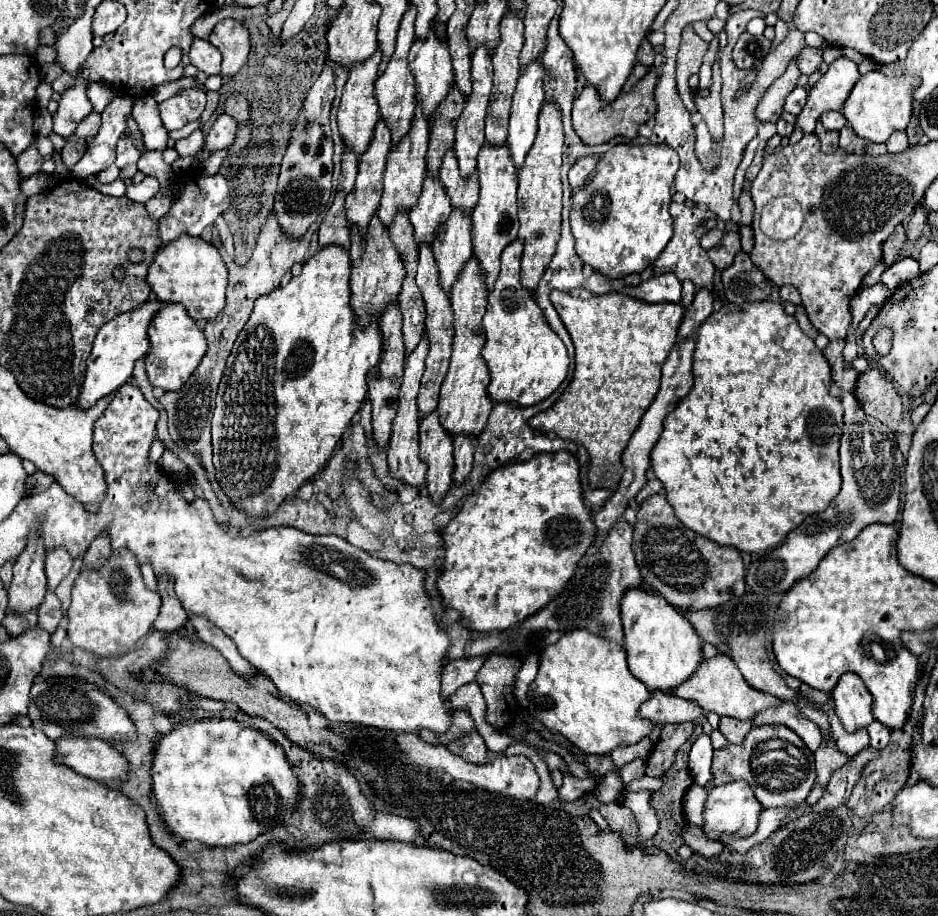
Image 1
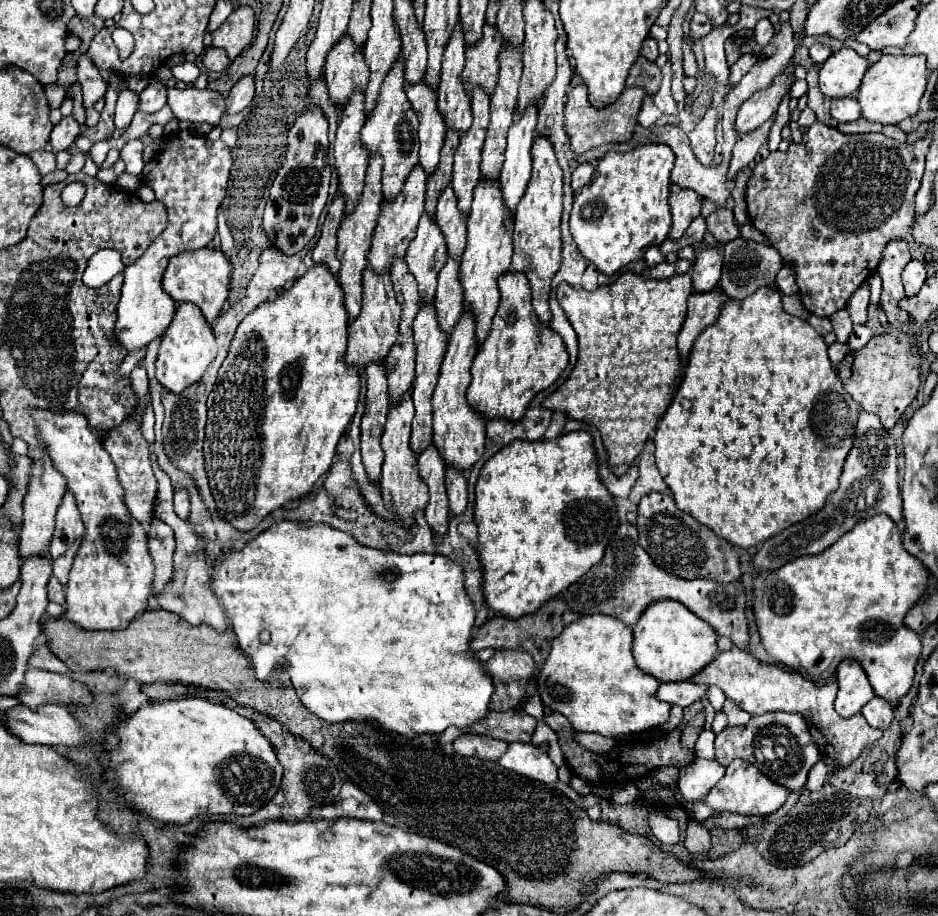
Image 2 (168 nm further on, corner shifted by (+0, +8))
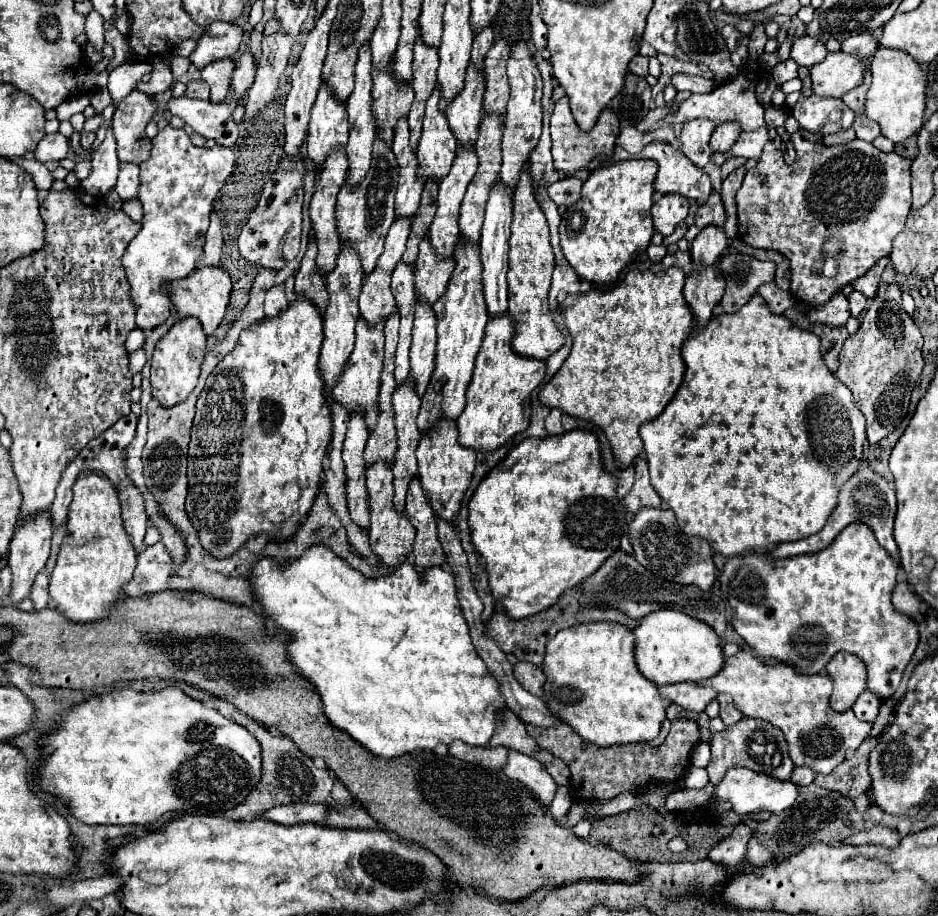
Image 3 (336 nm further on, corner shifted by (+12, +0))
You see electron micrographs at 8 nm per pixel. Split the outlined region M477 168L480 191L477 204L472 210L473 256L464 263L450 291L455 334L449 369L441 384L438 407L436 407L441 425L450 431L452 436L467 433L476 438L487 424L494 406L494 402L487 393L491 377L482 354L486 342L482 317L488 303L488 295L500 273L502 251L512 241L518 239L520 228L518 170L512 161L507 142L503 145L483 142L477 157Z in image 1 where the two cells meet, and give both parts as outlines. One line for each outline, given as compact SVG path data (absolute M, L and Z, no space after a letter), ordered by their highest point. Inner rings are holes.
M483 142L477 157L479 170L479 197L472 210L472 249L479 260L480 269L486 274L487 288L491 292L500 273L500 257L503 249L518 239L520 221L518 216L518 170L512 161L507 142L503 145Z
M473 254L457 274L450 291L455 334L449 369L441 384L438 407L436 407L441 425L450 431L452 436L467 433L477 438L493 410L494 402L487 393L487 386L491 382L490 371L482 354L486 342L482 317L489 293L486 274L480 269L479 260Z

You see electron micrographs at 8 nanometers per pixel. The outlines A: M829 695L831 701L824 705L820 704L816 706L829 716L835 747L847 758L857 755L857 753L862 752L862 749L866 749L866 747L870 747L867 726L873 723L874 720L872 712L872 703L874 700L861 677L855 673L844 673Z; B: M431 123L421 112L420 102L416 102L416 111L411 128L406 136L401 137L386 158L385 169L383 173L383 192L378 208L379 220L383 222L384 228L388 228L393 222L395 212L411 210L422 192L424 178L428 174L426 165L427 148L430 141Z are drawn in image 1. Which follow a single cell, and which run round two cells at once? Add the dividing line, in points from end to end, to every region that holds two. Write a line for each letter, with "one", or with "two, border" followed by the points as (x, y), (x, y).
A: two, border (831, 700), (834, 714), (846, 730), (855, 732), (860, 728), (866, 728)
B: one

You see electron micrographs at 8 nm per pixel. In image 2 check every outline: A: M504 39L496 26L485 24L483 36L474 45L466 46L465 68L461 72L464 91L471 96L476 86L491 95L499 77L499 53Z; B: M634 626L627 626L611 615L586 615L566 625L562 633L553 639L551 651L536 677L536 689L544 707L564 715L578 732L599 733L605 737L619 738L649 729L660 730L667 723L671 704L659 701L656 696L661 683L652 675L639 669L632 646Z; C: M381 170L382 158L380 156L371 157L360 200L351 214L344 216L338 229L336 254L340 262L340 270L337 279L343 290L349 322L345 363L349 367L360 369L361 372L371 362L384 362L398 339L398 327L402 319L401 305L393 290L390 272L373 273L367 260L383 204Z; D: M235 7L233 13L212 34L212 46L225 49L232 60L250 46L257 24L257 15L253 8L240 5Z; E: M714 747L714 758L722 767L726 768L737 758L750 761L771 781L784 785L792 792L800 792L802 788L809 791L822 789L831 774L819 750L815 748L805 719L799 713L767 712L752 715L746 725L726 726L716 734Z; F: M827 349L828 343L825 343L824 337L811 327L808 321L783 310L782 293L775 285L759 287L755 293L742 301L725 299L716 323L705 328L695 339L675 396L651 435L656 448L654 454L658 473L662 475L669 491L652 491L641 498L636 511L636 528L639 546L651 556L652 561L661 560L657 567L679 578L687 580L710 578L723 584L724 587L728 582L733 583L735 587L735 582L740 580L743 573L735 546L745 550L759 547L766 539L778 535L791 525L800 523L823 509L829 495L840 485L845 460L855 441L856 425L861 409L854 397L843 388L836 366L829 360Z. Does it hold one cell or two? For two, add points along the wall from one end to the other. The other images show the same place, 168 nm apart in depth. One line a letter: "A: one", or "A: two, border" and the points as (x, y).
A: one
B: one
C: two, border (368, 266), (362, 273), (362, 299), (359, 313), (349, 323)
D: one
E: two, border (822, 759), (809, 770), (804, 787)
F: two, border (668, 491), (671, 493), (672, 499), (678, 508), (708, 526), (718, 536), (734, 546)

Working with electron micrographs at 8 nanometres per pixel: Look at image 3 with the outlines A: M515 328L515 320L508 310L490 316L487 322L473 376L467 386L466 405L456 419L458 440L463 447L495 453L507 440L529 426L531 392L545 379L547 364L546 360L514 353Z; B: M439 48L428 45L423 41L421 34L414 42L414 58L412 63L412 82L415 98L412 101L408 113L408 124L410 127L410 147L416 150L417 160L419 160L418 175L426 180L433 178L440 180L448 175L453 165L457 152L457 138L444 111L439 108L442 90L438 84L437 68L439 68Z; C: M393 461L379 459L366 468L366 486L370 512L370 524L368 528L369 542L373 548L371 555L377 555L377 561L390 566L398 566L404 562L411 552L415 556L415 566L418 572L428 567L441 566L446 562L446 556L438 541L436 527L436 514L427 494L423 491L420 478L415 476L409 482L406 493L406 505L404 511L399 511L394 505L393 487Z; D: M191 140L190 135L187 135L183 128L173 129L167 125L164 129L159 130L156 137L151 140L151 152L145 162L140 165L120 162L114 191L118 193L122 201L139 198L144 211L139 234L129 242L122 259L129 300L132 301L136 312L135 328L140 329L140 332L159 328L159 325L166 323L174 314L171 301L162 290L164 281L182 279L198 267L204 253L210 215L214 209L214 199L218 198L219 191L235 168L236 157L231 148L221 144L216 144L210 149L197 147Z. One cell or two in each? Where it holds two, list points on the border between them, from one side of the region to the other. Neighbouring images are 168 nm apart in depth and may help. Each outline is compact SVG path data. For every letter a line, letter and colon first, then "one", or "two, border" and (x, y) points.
A: one
B: two, border (437, 83), (425, 102), (421, 132), (416, 149)
C: two, border (405, 510), (408, 519), (415, 529), (411, 546), (412, 551)
D: two, border (139, 165), (139, 181), (138, 197)

